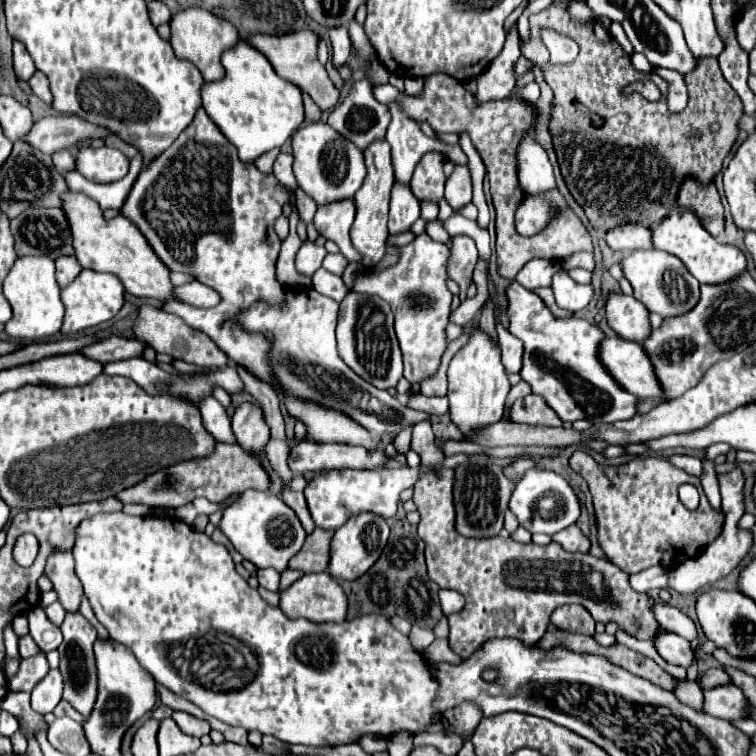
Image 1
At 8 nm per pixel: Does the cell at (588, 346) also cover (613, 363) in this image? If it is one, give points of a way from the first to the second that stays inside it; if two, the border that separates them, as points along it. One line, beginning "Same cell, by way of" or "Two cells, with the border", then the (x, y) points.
Two cells, with the border (605, 336), (599, 346), (600, 363), (603, 363), (604, 369), (608, 371), (612, 379), (619, 382), (620, 387), (623, 387), (624, 391), (636, 396)

